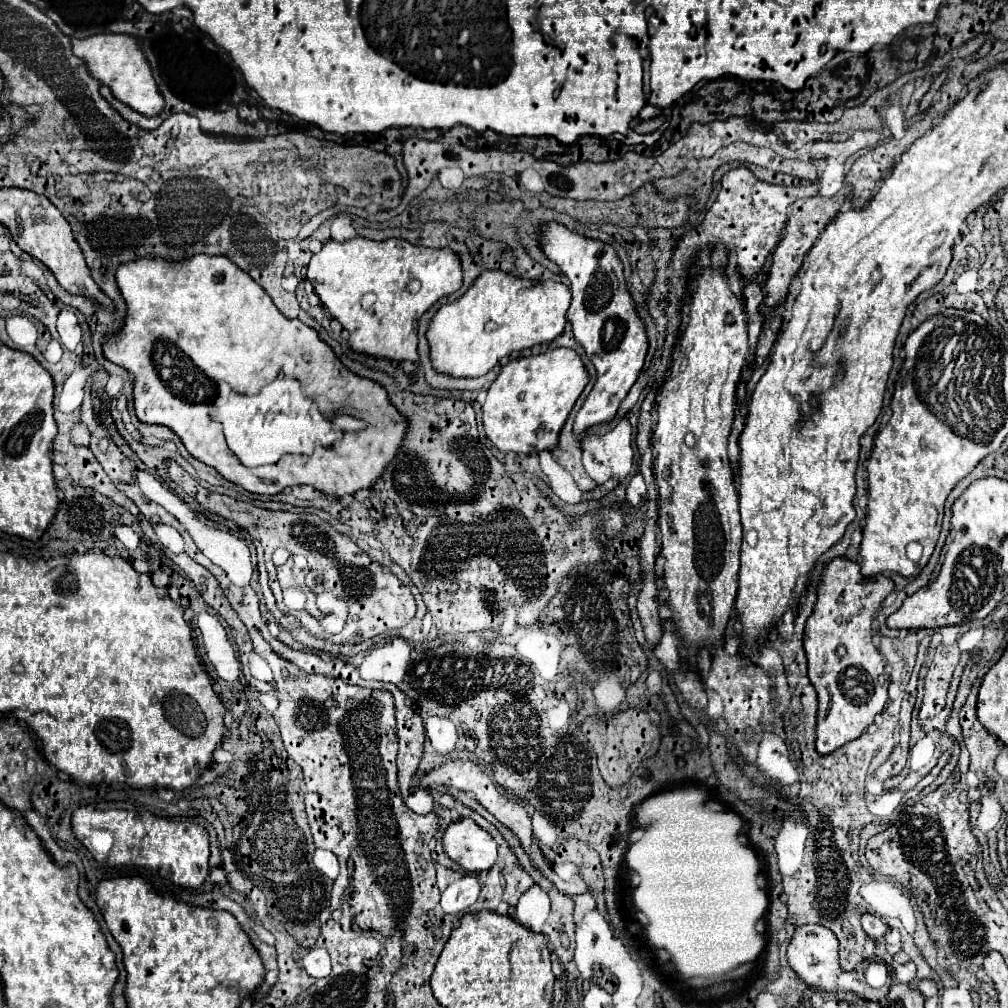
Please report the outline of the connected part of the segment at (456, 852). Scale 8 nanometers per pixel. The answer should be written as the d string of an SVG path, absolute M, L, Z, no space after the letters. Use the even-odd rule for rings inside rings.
M468 817L446 827L442 847L452 861L470 873L488 871L496 863L496 841Z

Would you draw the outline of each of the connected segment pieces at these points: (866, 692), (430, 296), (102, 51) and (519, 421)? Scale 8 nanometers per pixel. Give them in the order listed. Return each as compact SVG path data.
M844 557L832 559L824 569L818 601L804 633L808 677L818 693L816 751L822 755L858 739L888 701L884 661L872 645L872 617L892 591L892 579L884 575L864 577L860 565Z
M354 237L344 243L330 239L324 243L320 253L312 255L306 279L312 283L316 295L326 305L330 315L338 319L346 331L350 331L350 345L354 351L376 357L388 357L394 361L418 361L418 319L440 297L450 295L462 287L460 259L456 259L452 251L416 247L404 239L372 241L364 237Z
M94 35L88 39L72 39L74 55L84 59L90 73L108 85L114 97L144 117L156 117L164 111L164 97L160 95L156 81L152 79L152 69L148 67L148 59L144 59L144 51L140 51L140 43L132 39L132 35Z
M548 349L540 355L506 363L490 385L482 405L486 437L504 453L536 453L554 449L568 413L588 383L588 373L574 349Z

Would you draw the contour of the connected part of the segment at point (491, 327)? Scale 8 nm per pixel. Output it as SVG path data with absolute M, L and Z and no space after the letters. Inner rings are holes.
M482 271L480 279L452 303L446 303L432 317L428 327L430 357L434 369L452 377L480 377L488 373L502 357L512 351L522 351L538 343L552 343L562 335L566 325L566 311L570 307L570 289L556 281L530 281L502 271Z

